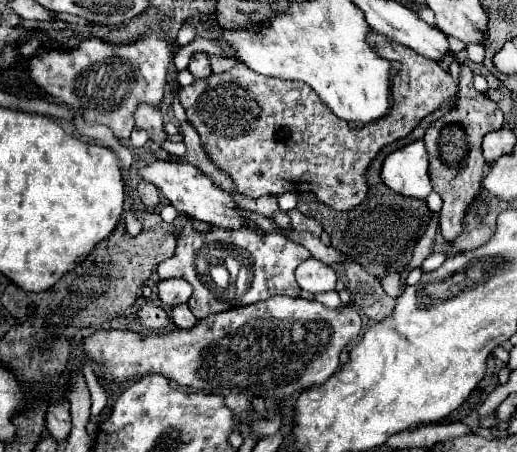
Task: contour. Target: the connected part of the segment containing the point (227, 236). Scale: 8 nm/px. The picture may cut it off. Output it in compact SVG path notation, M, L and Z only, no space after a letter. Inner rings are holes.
M179 216L175 222L179 228L177 248L175 254L157 266L159 280L167 278L183 278L193 286L193 294L187 302L189 310L195 314L197 320L203 320L211 314L225 312L231 308L247 306L259 300L267 300L275 294L283 296L297 296L299 286L295 280L295 268L311 258L311 252L301 244L285 238L283 234L257 234L253 230L223 230L213 228L211 232L197 232L191 228L191 220L187 216ZM235 258L239 266L245 266L245 282L237 284L227 270L227 260Z

